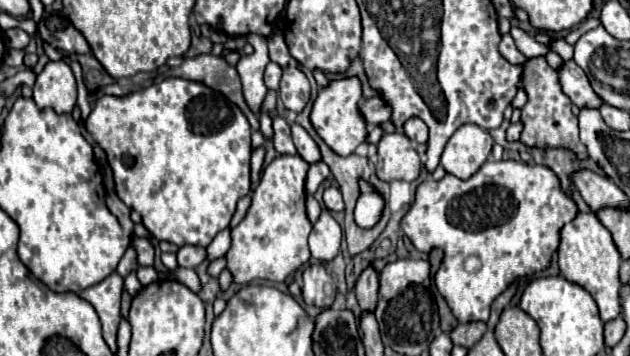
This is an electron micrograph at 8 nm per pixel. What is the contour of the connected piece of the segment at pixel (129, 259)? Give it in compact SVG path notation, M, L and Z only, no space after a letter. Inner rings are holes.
M130 245L128 249L126 249L126 253L124 253L124 257L120 259L120 263L118 263L118 273L122 275L122 277L126 277L130 271L136 271L140 265L136 263L136 251L134 251L134 247Z

